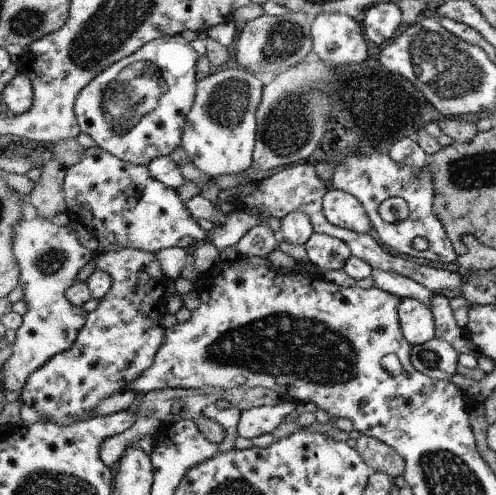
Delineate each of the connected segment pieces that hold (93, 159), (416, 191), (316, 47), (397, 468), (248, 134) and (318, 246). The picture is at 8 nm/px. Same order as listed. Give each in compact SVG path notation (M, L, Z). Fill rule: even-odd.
M98 146L87 148L82 160L77 165L68 167L64 182L64 195L66 203L64 212L69 214L68 226L73 227L82 244L93 250L96 255L125 248L153 253L170 247L191 250L204 241L208 241L222 252L229 246L234 248L246 232L254 225L266 220L265 217L252 213L251 209L237 206L228 211L223 227L214 227L210 231L204 231L180 198L177 189L167 187L163 182L156 180L149 173L147 166L136 166L120 160Z
M370 152L368 155L350 155L344 162L338 163L332 172L332 189L340 189L352 194L365 208L368 218L371 220L372 230L377 240L390 252L403 254L415 258L421 262L436 266L454 267L457 254L448 238L445 228L433 211L433 176L430 168L418 171L406 165L397 165L386 153ZM400 196L409 206L409 216L399 223L388 223L380 218L378 206L387 198ZM416 238L426 240L426 247L418 251L413 246Z
M322 13L311 20L314 56L332 65L362 65L369 58L360 24L344 13Z
M360 435L355 449L372 472L384 473L391 479L403 474L405 462L390 445L374 437Z
M242 67L220 69L197 82L195 99L183 126L181 146L204 176L236 174L251 166L257 137L255 114L262 93L262 82Z
M313 232L304 248L310 263L319 269L340 270L352 256L342 239L322 233Z

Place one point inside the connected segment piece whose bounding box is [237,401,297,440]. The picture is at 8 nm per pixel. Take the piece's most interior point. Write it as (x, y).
(257, 421)

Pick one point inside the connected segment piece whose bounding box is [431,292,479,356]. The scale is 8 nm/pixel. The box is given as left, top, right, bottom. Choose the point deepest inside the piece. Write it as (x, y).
(446, 328)

